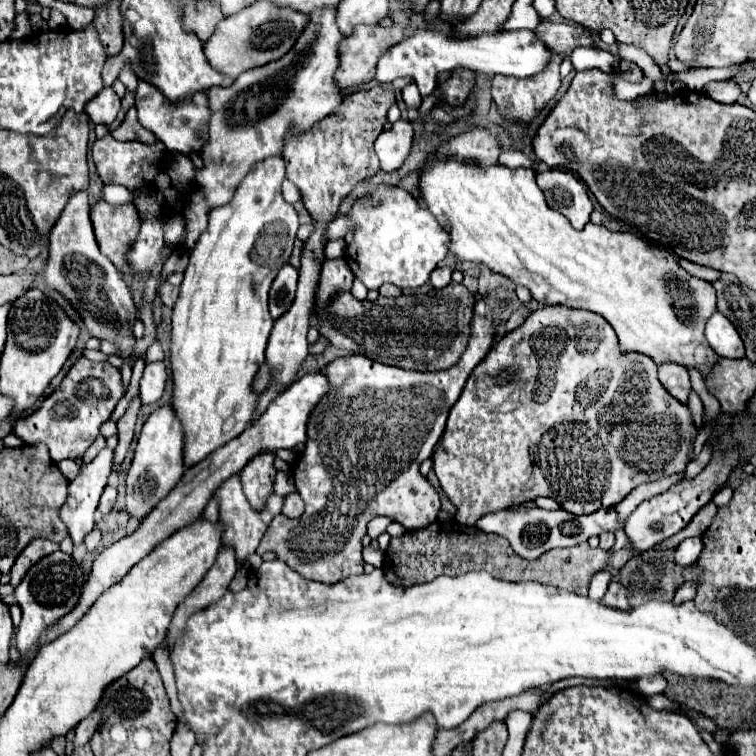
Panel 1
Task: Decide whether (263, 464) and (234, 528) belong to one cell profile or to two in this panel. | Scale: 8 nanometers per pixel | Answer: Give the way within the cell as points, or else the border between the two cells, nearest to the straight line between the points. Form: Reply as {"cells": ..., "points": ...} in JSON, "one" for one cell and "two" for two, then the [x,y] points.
{"cells":"two","points":[[239,475],[243,492],[251,508],[254,508],[257,512],[262,512],[266,508],[268,499],[274,493]]}

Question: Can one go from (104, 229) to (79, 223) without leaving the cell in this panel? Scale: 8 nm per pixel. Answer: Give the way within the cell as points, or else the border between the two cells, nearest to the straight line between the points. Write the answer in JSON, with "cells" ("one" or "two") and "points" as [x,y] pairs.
{"cells":"two","points":[[90,207],[90,219],[99,250],[113,262],[122,275],[125,275]]}

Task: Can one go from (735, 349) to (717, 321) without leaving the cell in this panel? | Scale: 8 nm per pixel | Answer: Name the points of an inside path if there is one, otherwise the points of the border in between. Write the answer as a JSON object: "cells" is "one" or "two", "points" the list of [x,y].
{"cells":"one","points":[[725,338]]}

